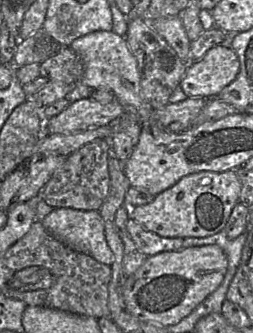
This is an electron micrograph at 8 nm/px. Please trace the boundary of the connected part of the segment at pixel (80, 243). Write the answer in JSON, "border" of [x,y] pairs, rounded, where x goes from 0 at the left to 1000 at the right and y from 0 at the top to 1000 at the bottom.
{"border":[[[217,625],[162,670],[182,694],[277,748],[443,796],[451,766],[419,727],[391,634]]]}

